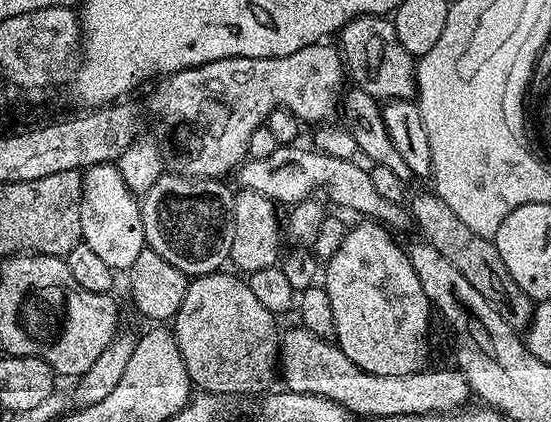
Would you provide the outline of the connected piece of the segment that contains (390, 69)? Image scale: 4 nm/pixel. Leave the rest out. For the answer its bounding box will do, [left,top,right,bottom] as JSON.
[339,16,417,102]

